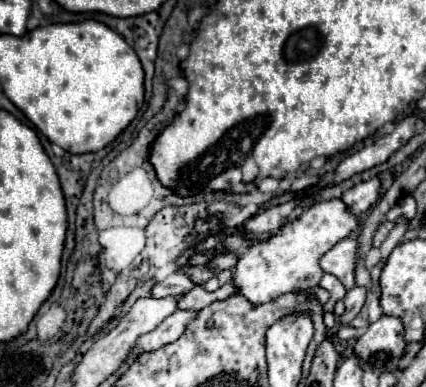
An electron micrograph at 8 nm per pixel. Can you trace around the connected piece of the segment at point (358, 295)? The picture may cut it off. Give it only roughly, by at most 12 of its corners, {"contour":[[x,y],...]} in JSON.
{"contour":[[367,288],[347,290],[341,324],[349,324],[365,304]]}

